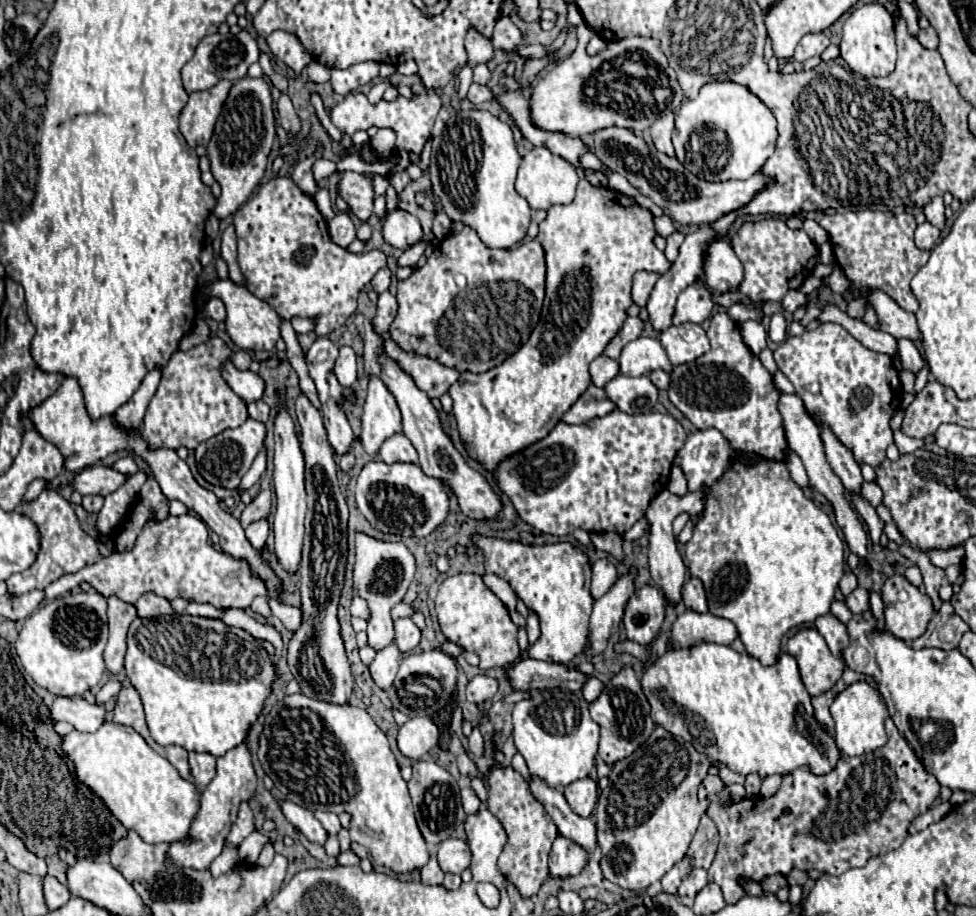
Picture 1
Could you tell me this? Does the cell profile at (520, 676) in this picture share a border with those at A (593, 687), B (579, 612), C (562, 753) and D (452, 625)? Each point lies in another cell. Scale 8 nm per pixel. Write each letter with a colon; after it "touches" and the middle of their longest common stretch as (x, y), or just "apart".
A: touches (583, 684)
B: touches (550, 661)
C: touches (557, 687)
D: touches (513, 664)

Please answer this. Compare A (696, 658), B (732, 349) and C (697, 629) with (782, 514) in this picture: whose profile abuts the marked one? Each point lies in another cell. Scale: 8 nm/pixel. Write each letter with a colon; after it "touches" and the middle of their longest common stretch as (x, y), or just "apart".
A: touches (760, 661)
B: touches (765, 457)
C: touches (727, 619)

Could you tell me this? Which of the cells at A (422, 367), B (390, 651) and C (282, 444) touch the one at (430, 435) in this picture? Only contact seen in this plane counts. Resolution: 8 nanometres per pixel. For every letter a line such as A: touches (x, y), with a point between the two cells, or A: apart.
A: touches (406, 373)
B: apart
C: apart

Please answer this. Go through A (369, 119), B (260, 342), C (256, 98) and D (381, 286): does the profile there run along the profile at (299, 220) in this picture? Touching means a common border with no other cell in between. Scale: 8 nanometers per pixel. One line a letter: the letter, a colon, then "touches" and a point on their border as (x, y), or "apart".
A: apart
B: touches (264, 300)
C: touches (247, 200)
D: touches (376, 273)

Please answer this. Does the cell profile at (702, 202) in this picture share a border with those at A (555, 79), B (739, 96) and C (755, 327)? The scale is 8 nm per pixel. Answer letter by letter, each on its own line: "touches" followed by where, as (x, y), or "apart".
A: touches (611, 126)
B: touches (706, 179)
C: apart

